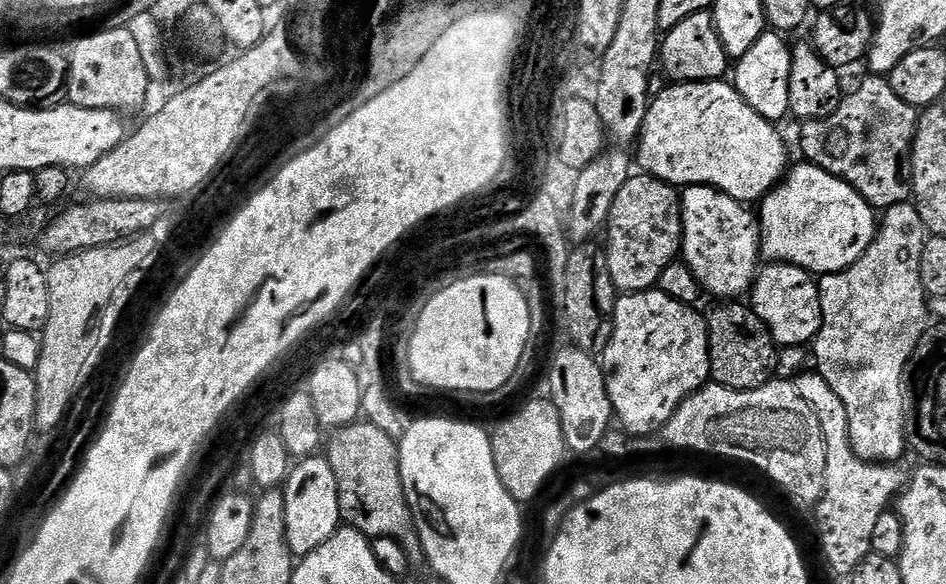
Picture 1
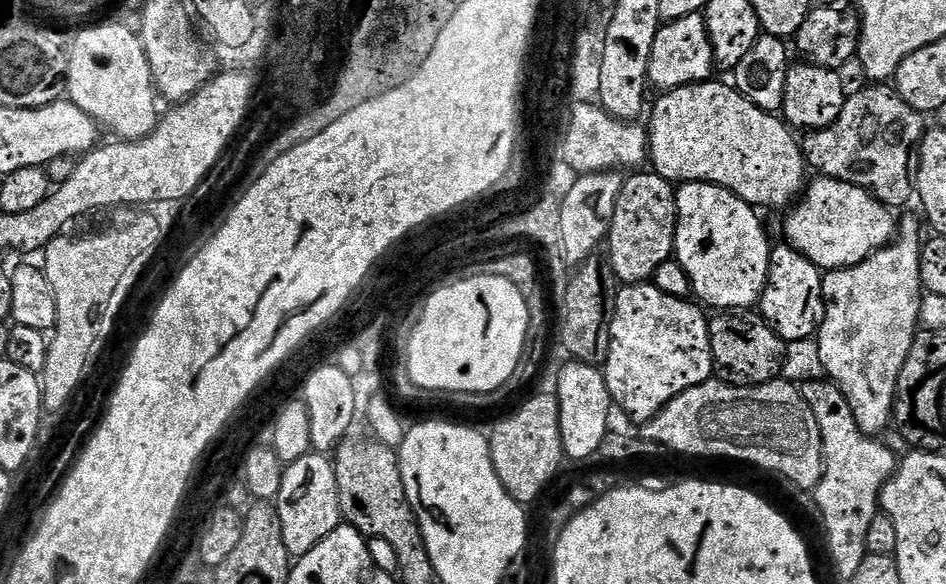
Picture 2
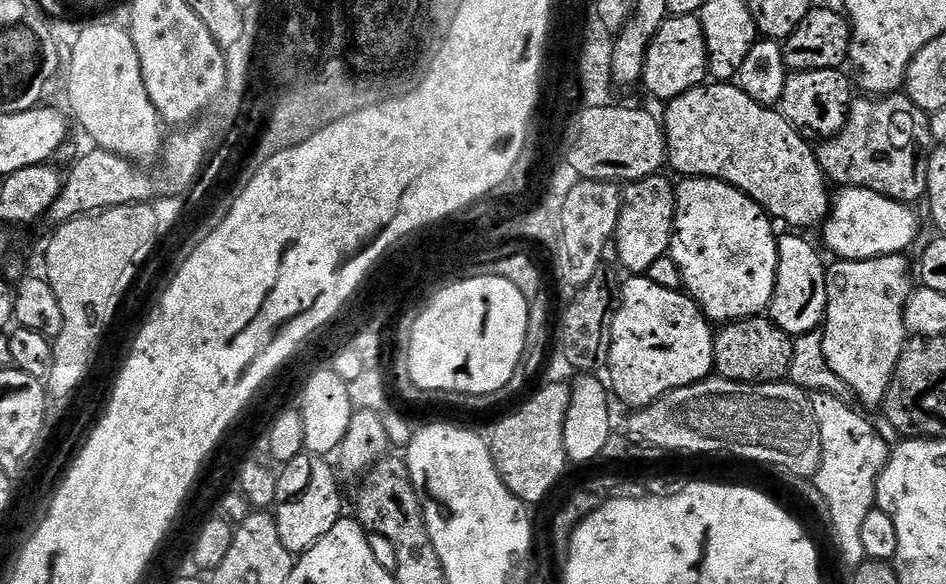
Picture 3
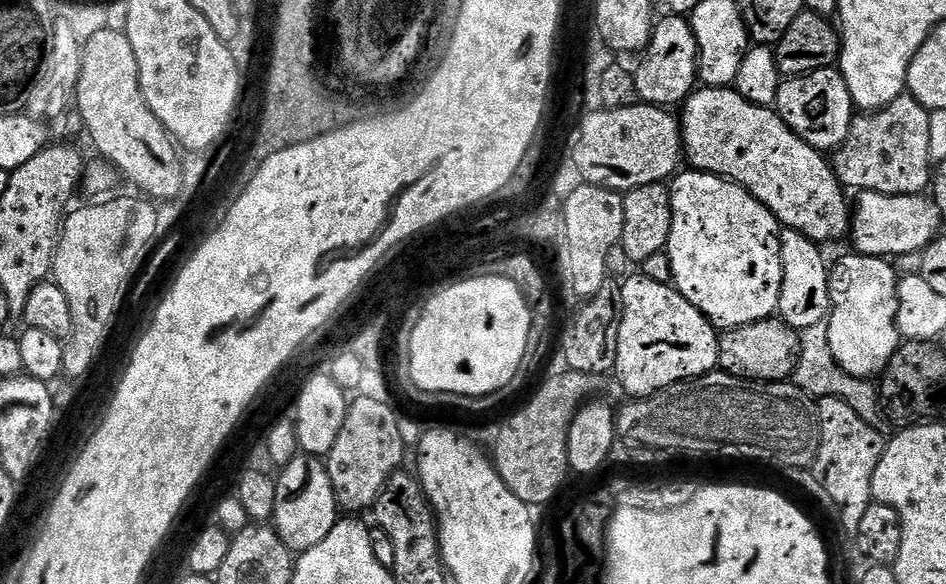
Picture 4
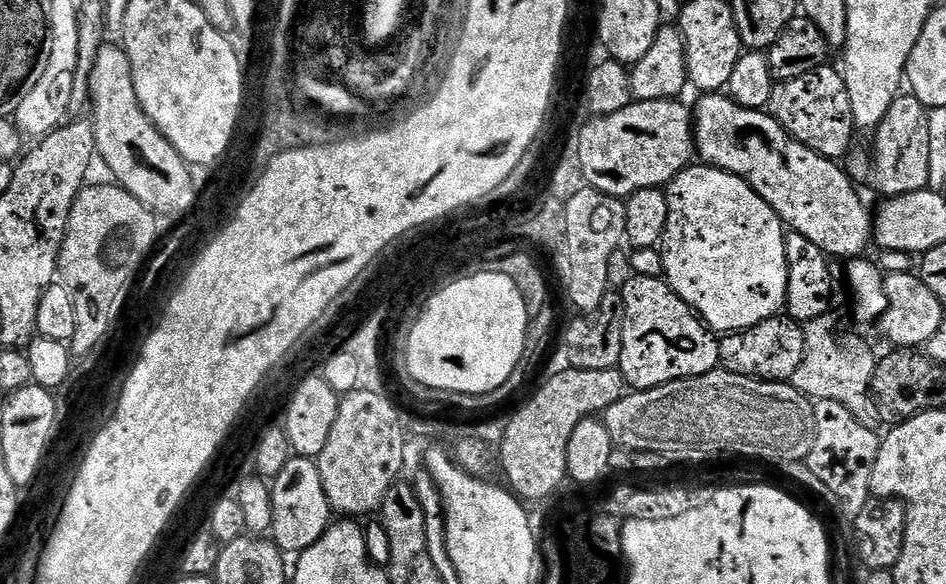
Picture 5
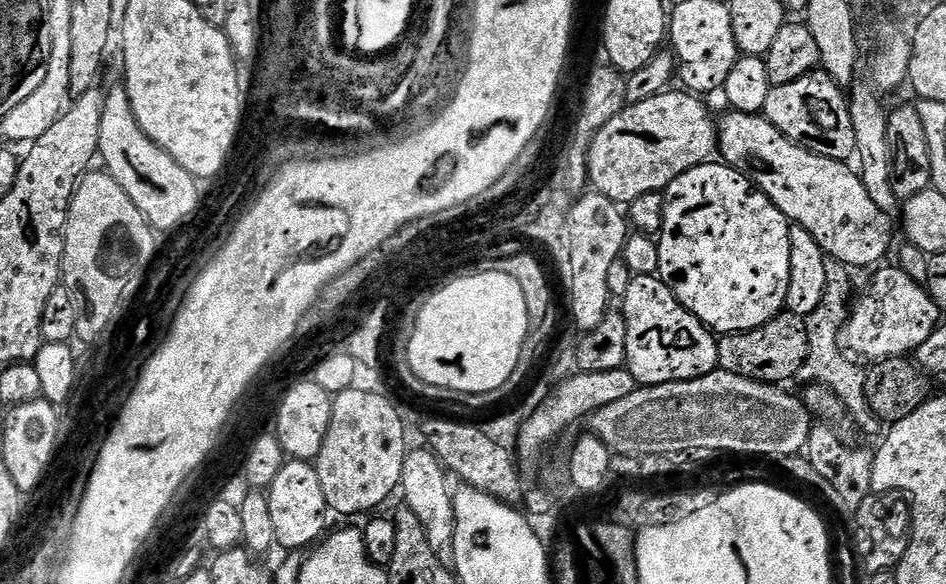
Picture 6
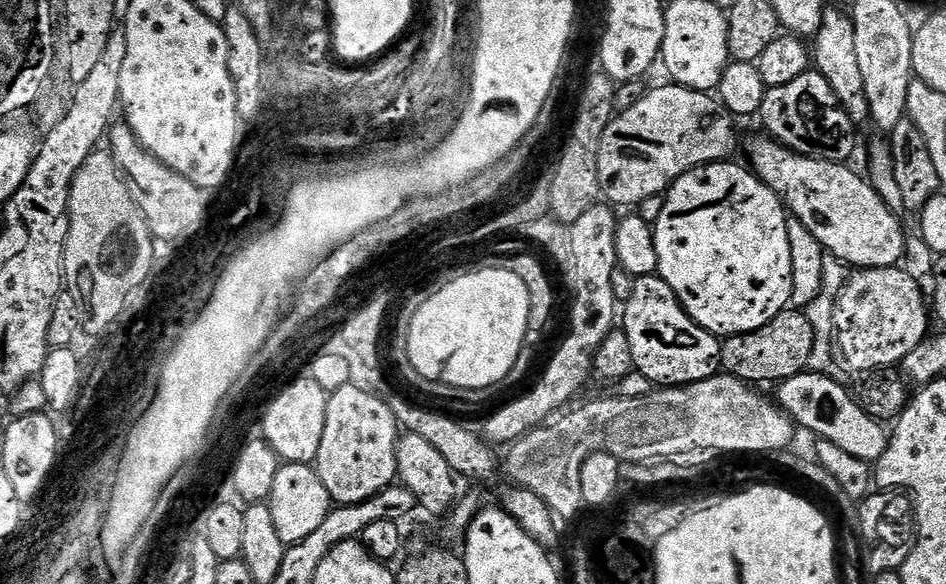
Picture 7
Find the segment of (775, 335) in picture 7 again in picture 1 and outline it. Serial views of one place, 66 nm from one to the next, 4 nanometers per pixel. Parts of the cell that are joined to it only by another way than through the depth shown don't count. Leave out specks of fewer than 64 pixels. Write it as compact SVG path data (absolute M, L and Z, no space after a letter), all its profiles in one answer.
M720 302L712 313L707 313L708 325L708 357L710 358L710 376L715 383L734 390L750 390L768 384L776 375L778 345L766 330L762 318L754 314L754 310L744 302Z

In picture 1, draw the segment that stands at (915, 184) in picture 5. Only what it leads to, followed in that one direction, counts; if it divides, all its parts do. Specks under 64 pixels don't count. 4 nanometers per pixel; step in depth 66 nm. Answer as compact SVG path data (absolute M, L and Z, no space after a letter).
M880 74L865 75L865 80L853 90L852 93L845 95L841 99L840 105L834 110L834 114L830 114L821 120L805 120L799 125L800 127L800 148L804 151L803 159L809 164L817 164L822 170L826 170L830 174L834 174L842 182L846 182L850 186L854 186L854 190L858 190L858 194L862 194L862 198L866 198L866 202L877 210L883 210L890 206L898 206L899 204L909 203L912 194L912 143L916 137L916 121L918 119L917 109L910 107L906 102L902 102L902 98L898 98L898 94L894 94L894 90L888 85L887 79Z

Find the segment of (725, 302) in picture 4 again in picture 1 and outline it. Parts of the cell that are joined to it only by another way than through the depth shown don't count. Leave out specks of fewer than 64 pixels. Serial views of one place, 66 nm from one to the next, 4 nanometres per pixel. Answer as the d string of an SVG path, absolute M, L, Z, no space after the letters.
M690 184L680 197L684 223L682 259L690 266L701 289L716 298L744 298L752 291L756 273L762 264L760 226L753 209L739 204L725 192L705 184Z

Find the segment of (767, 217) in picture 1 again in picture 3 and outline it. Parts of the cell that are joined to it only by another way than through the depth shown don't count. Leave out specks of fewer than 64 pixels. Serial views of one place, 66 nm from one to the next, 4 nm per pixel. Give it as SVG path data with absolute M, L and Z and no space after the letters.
M841 187L831 197L830 211L823 221L823 247L840 260L869 260L879 256L898 256L907 253L908 247L920 232L916 208L900 200L891 200L874 190Z

